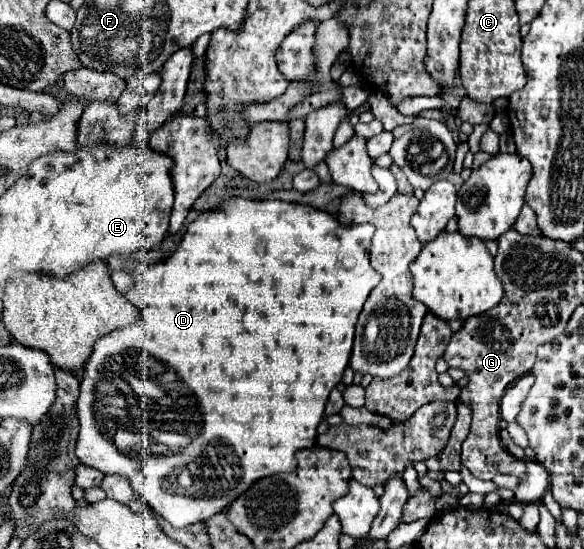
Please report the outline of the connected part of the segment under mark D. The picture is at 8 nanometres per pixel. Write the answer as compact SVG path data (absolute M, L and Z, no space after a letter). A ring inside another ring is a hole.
M225 198L221 200L215 208L199 212L197 220L189 224L185 236L181 238L177 250L163 262L151 264L145 270L139 270L133 278L133 286L127 290L127 298L139 308L139 318L137 322L119 328L107 336L101 336L95 342L95 348L83 368L83 380L81 380L81 396L77 400L77 412L79 412L79 438L75 444L75 456L79 458L81 464L91 466L101 470L103 474L121 474L127 476L133 484L135 490L143 490L141 496L143 500L157 510L167 522L171 522L175 528L183 528L187 524L193 522L203 522L209 516L223 512L239 494L243 494L255 480L263 478L263 476L273 476L273 474L281 474L281 472L291 472L297 466L295 460L295 452L299 448L309 448L315 444L315 436L317 436L317 426L323 418L323 408L325 402L329 398L329 392L341 382L341 376L349 364L349 356L351 356L351 346L353 346L353 332L355 332L355 322L357 316L363 310L365 300L369 298L371 290L379 284L381 276L373 270L371 260L369 260L369 246L371 246L371 238L373 238L373 228L371 226L363 226L363 224L349 224L343 226L335 216L331 216L329 212L317 210L313 206L301 206L301 204L293 204L293 202L283 202L283 200L249 200L249 198ZM155 358L159 362L163 362L165 366L171 368L155 368ZM137 376L141 380L149 380L159 388L159 392L155 392L157 396L145 396L141 392L135 392L135 388L131 388L129 378ZM101 380L111 380L117 386L117 392L121 396L125 396L127 408L125 410L107 410L103 406L103 396L99 392L99 382ZM129 412L139 412L139 420L149 420L149 428L157 428L157 430L167 430L167 432L179 432L191 438L191 444L185 448L185 452L181 454L171 454L171 456L153 456L153 464L131 464L127 462L127 456L123 458L123 452L119 452L117 448L103 448L103 438L111 438L107 436L101 428L115 428L113 422L117 424L117 428L127 428L129 424ZM187 464L203 464L203 494L177 494L177 492L169 492L169 490L155 490L155 488L165 488L167 484L167 476L175 466L187 466Z

